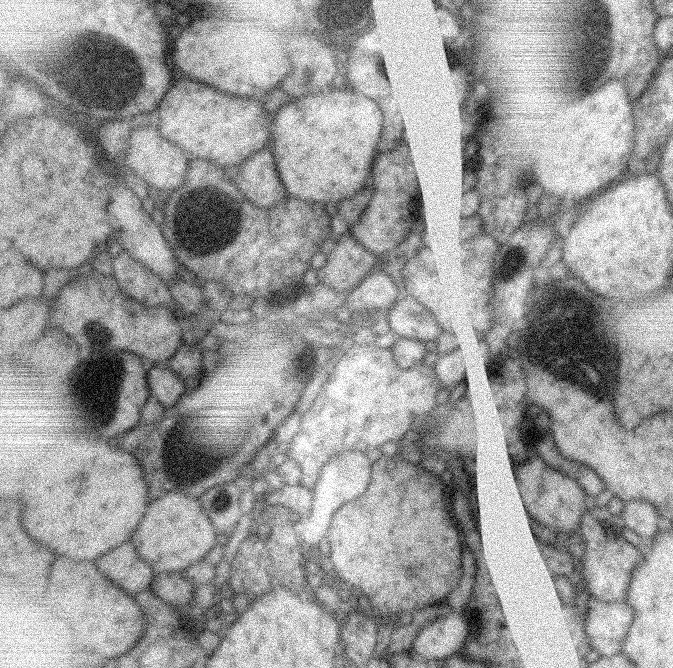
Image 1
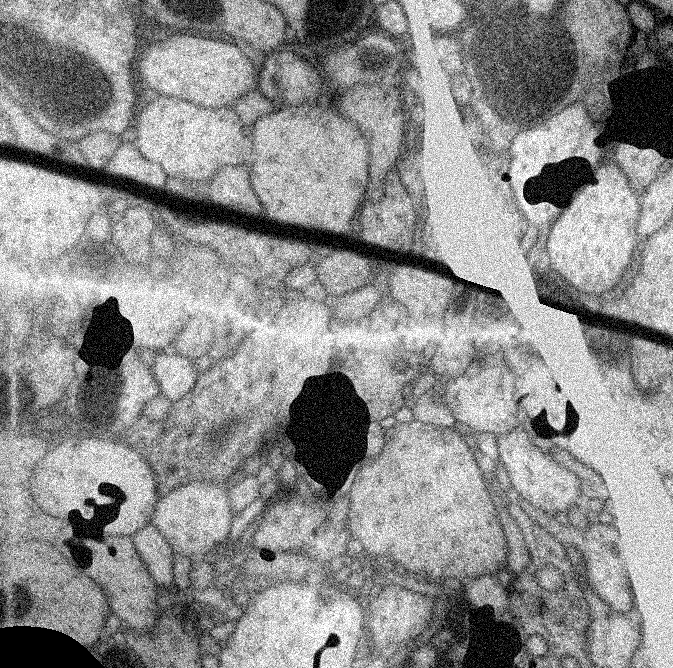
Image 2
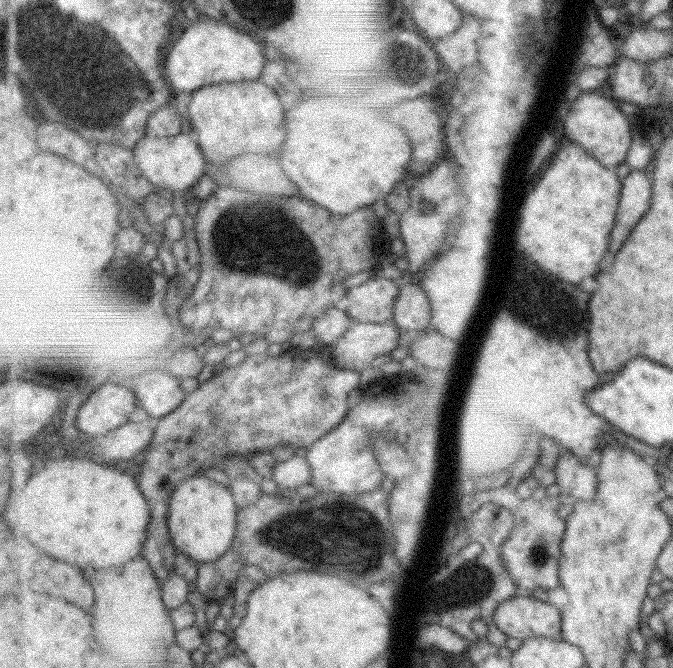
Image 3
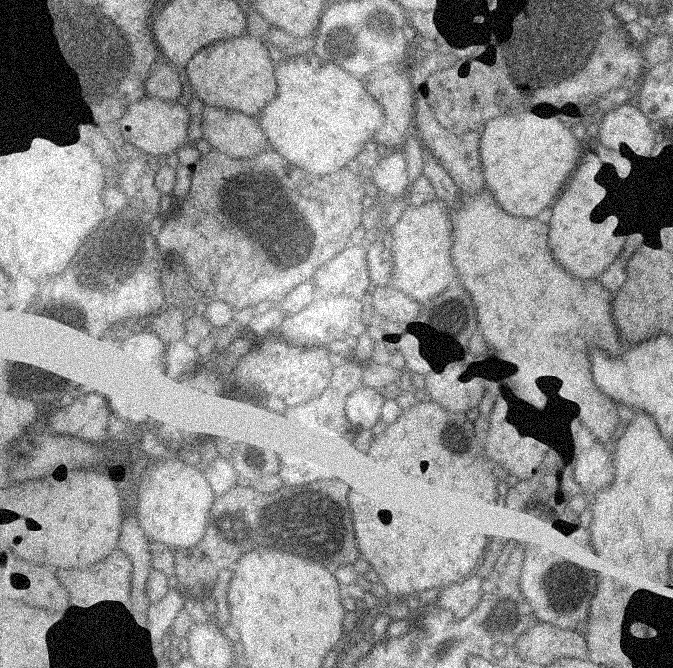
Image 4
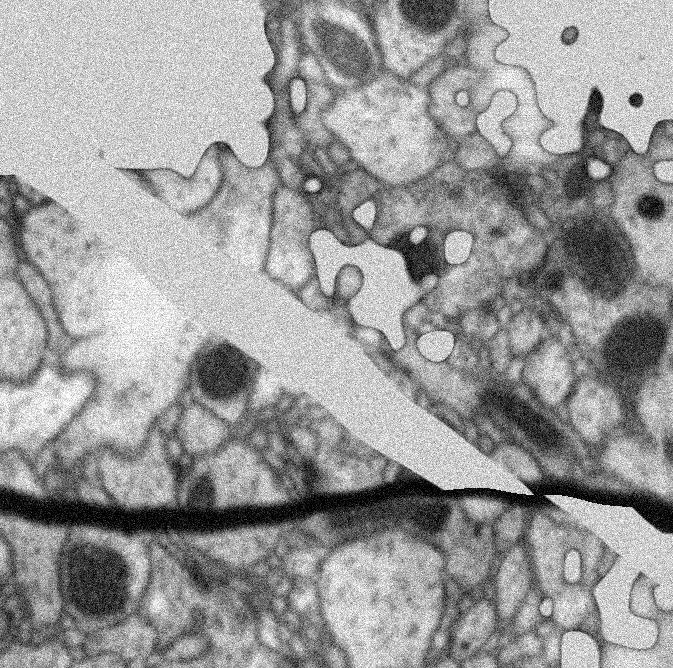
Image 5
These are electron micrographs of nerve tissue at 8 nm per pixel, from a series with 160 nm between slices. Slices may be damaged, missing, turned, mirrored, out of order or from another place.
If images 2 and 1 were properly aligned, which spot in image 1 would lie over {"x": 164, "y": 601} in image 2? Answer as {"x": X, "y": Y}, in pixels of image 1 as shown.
{"x": 140, "y": 620}

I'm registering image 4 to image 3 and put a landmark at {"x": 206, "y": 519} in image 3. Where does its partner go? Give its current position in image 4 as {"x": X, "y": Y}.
{"x": 188, "y": 515}

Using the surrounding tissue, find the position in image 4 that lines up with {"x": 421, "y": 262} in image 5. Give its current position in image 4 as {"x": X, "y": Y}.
{"x": 273, "y": 258}

